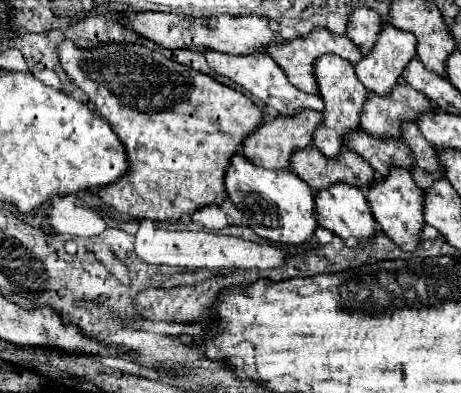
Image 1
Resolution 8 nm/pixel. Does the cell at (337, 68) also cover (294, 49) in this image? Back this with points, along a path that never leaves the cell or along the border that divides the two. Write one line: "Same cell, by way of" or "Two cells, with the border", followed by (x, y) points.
Two cells, with the border (320, 96), (319, 83), (314, 75), (314, 67), (315, 62), (321, 56), (336, 54), (354, 65)

